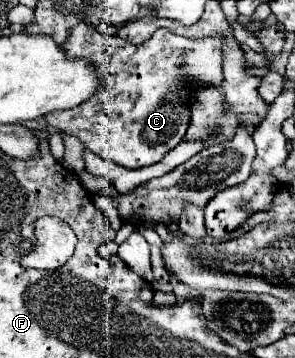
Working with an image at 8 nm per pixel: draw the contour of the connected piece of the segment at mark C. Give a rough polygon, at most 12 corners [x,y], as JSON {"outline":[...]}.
{"outline":[[87,24],[65,50],[97,64],[89,102],[45,116],[125,168],[183,140],[185,76],[223,78],[221,38],[143,44]]}

